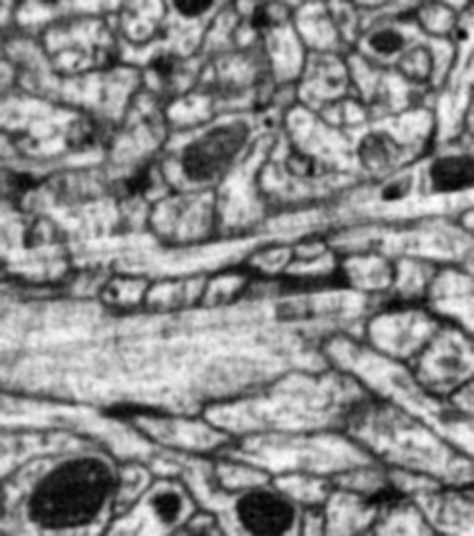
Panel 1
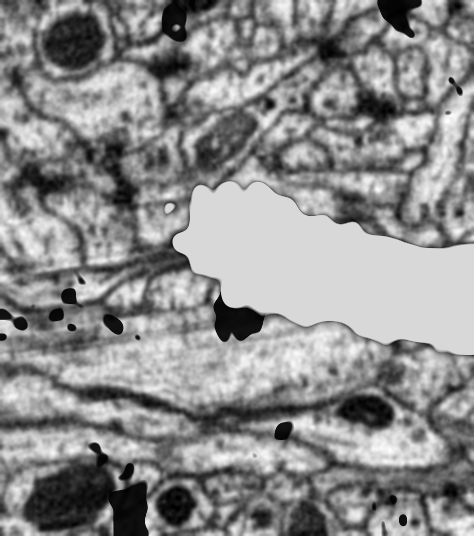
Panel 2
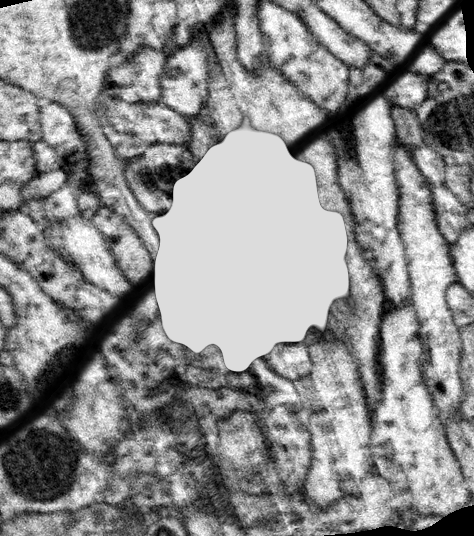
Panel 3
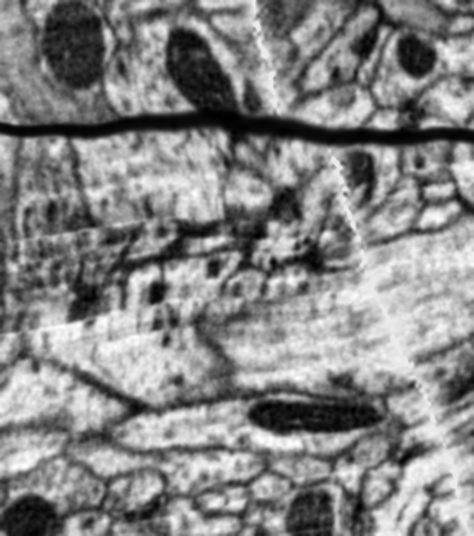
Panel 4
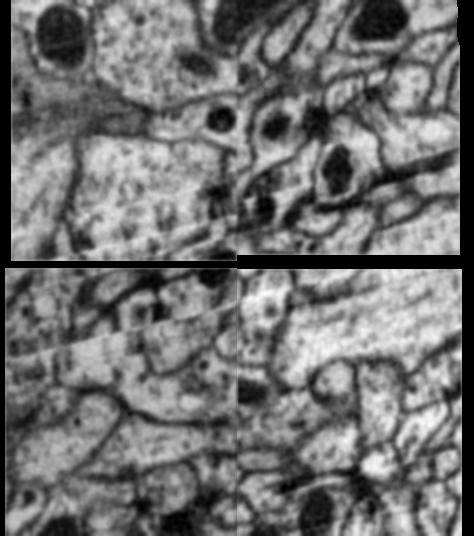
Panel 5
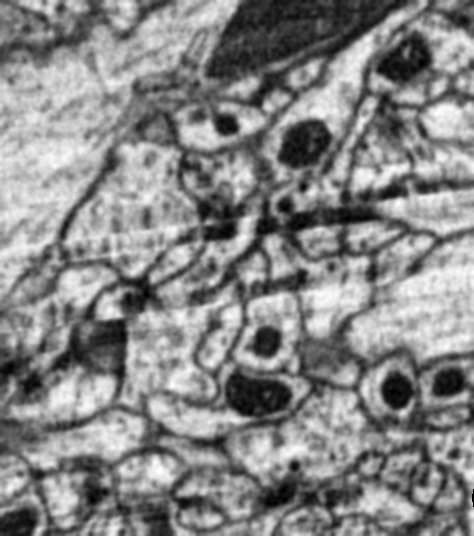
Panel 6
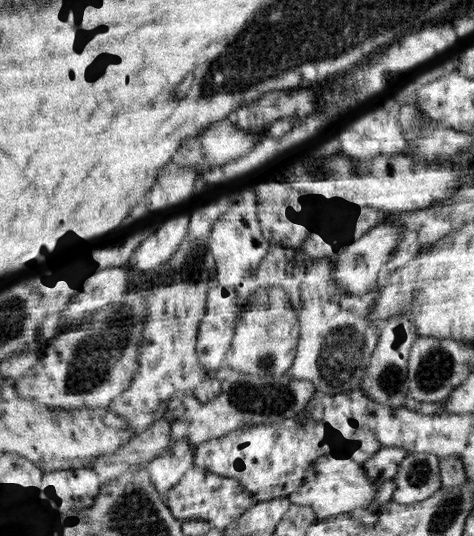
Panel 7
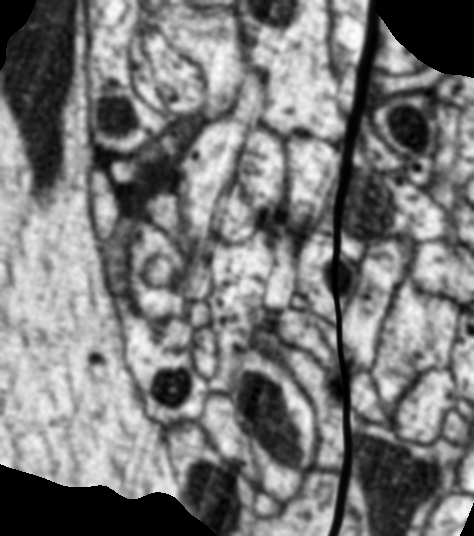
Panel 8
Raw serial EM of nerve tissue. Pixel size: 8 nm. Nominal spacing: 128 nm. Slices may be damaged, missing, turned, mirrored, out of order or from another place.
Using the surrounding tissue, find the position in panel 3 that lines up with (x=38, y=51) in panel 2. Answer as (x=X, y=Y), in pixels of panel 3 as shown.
(x=62, y=502)

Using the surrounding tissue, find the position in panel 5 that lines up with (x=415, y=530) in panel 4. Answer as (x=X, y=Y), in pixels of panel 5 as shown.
(x=433, y=509)

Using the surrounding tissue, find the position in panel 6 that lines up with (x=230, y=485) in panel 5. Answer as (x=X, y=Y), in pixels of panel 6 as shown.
(x=202, y=483)

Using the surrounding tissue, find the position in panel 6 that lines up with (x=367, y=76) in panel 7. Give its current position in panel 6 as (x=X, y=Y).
(x=360, y=58)

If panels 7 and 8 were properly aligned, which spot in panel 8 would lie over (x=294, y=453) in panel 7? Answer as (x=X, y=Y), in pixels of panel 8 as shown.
(x=423, y=289)

